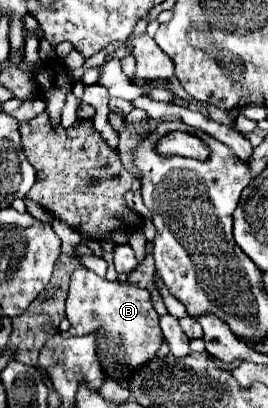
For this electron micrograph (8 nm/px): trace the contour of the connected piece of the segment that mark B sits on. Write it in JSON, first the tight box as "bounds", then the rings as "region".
{"bounds":[67,267,161,387],"region":[[[79,267],[73,271],[69,281],[69,293],[67,293],[67,319],[71,321],[71,335],[87,335],[95,333],[97,329],[105,329],[107,335],[99,337],[99,359],[103,365],[103,371],[107,375],[113,375],[117,383],[127,387],[127,375],[131,375],[131,369],[147,363],[155,357],[155,353],[161,347],[161,327],[159,327],[159,315],[153,309],[151,297],[147,289],[133,287],[129,283],[119,281],[107,281],[93,271]]]}

